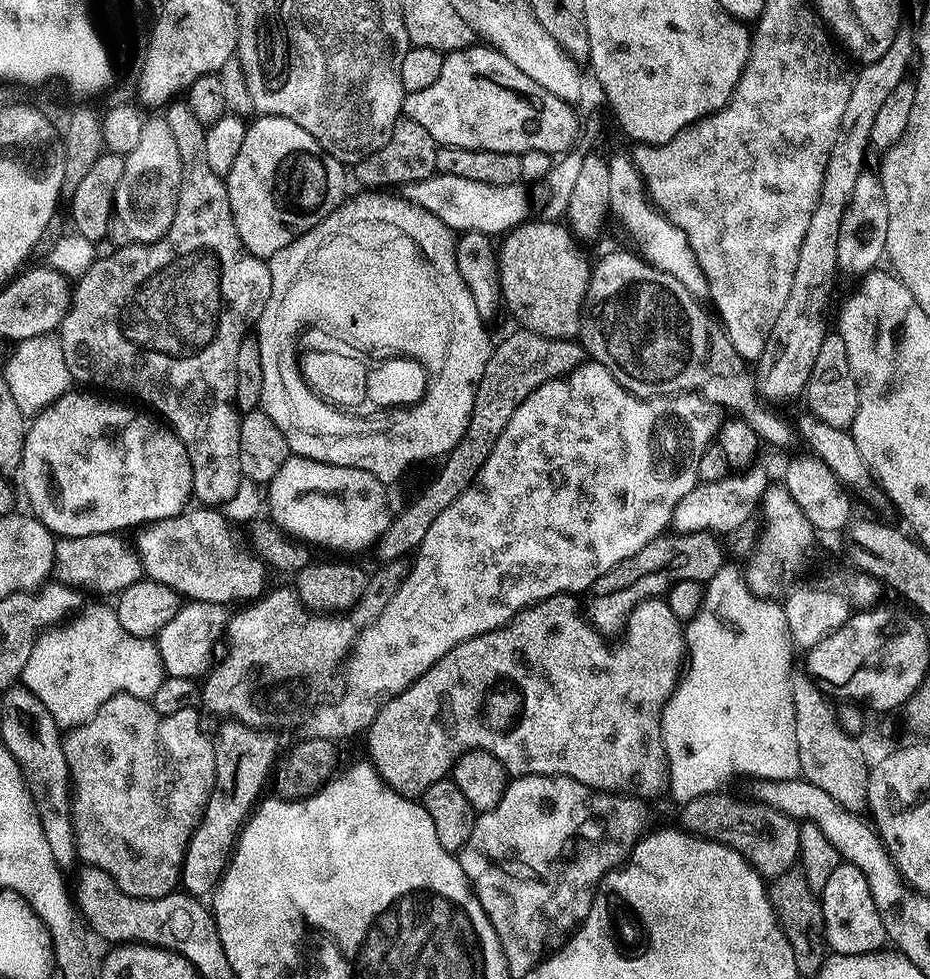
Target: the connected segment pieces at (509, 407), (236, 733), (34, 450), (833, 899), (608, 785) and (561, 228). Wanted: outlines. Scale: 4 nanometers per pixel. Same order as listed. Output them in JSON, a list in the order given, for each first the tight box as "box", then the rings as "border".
[{"box":[374,329,586,563],"border":[[[515,329],[501,343],[493,347],[487,360],[478,390],[475,391],[474,408],[466,434],[445,457],[440,474],[404,510],[393,515],[390,525],[376,540],[374,551],[381,563],[395,563],[402,556],[415,553],[426,538],[430,525],[438,515],[449,508],[476,480],[482,466],[501,437],[506,423],[518,408],[538,388],[548,381],[567,376],[585,363],[586,350],[577,339],[552,339],[528,329]]]},{"box":[180,722,278,898],"border":[[[228,722],[223,726],[225,728],[214,736],[216,745],[214,790],[186,846],[184,861],[180,867],[180,884],[183,891],[197,898],[208,898],[215,893],[216,885],[219,884],[221,876],[228,868],[228,861],[231,860],[232,853],[236,850],[240,830],[261,799],[260,791],[263,790],[264,784],[266,788],[269,783],[278,759],[275,735],[263,730],[247,728],[235,722]]]},{"box":[18,390,192,537],"border":[[[71,390],[44,409],[27,425],[24,433],[24,453],[20,459],[18,476],[24,479],[24,492],[28,495],[31,515],[41,520],[49,532],[57,537],[89,536],[103,532],[123,533],[123,528],[139,529],[141,526],[152,524],[156,520],[165,520],[171,516],[178,516],[189,507],[192,495],[192,467],[190,458],[186,454],[186,446],[176,437],[176,433],[161,422],[155,415],[147,416],[144,412],[135,412],[132,408],[123,408],[120,404],[111,404],[108,400],[99,400],[91,391]]]},{"box":[819,862,886,956],"border":[[[842,862],[826,886],[819,892],[820,905],[824,915],[824,933],[828,947],[833,953],[842,956],[862,956],[867,952],[878,952],[885,947],[886,933],[880,917],[874,894],[870,892],[870,882],[858,866]]]},{"box":[366,594,686,798],"border":[[[565,594],[562,596],[551,596],[545,600],[538,600],[535,604],[529,604],[528,607],[523,608],[518,615],[512,620],[508,621],[500,628],[496,628],[493,632],[487,632],[486,634],[478,634],[474,638],[462,641],[458,646],[454,646],[454,650],[450,650],[442,658],[438,658],[438,662],[434,662],[423,674],[413,682],[406,690],[402,690],[402,694],[398,694],[394,698],[390,698],[390,702],[386,702],[382,706],[380,713],[376,715],[376,721],[374,721],[369,728],[366,730],[366,737],[368,736],[368,754],[372,765],[376,768],[376,773],[388,783],[388,787],[392,788],[398,794],[407,796],[409,798],[420,798],[423,797],[425,790],[430,786],[434,786],[434,782],[445,779],[451,773],[452,767],[456,764],[456,759],[461,756],[464,752],[473,752],[476,748],[480,748],[483,752],[489,752],[494,754],[494,758],[498,758],[498,762],[502,762],[502,766],[509,774],[509,777],[515,778],[518,776],[569,776],[574,778],[578,782],[582,782],[586,786],[595,788],[598,792],[618,792],[626,796],[635,796],[637,798],[649,798],[648,796],[656,796],[659,792],[665,791],[668,783],[668,759],[664,757],[664,743],[662,742],[662,726],[660,725],[660,719],[664,713],[664,703],[667,702],[673,689],[676,688],[676,682],[682,674],[682,665],[686,660],[686,645],[684,643],[684,628],[682,622],[674,613],[670,610],[667,599],[664,598],[653,598],[650,600],[643,600],[628,615],[628,620],[625,621],[622,627],[622,634],[624,637],[621,638],[617,644],[608,645],[603,635],[585,617],[582,615],[582,604],[580,604],[575,595]]]},{"box":[498,218,593,313],"border":[[[543,218],[529,219],[513,228],[512,232],[520,236],[520,240],[516,240],[516,248],[508,248],[505,239],[498,244],[499,290],[503,307],[509,313],[515,308],[584,308],[593,265],[590,262],[588,264],[588,256],[579,248],[577,237],[563,223]]]}]

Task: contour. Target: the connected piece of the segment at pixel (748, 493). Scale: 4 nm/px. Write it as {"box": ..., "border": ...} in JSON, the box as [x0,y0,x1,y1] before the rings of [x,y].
{"box":[674,466,770,534],"border":[[[749,466],[739,474],[729,474],[714,482],[698,482],[694,490],[690,490],[690,494],[678,502],[674,517],[675,531],[725,534],[742,527],[755,512],[757,515],[770,483],[767,470],[756,467]]]}

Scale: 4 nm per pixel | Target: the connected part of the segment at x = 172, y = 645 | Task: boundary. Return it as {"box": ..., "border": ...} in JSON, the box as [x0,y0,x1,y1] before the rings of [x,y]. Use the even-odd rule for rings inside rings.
{"box":[154,600,226,678],"border":[[[193,600],[185,603],[162,626],[159,636],[155,637],[154,643],[160,652],[161,666],[165,673],[178,678],[200,678],[211,669],[214,663],[212,651],[216,648],[216,639],[226,630],[226,608],[222,604],[211,604],[201,600]],[[225,612],[225,616],[224,616]]]}

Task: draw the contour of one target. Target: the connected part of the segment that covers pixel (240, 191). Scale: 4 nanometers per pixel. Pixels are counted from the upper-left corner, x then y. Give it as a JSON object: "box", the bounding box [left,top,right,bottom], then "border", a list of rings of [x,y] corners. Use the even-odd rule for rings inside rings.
{"box":[226,114,346,261],"border":[[[263,114],[257,115],[255,118],[256,121],[251,121],[248,124],[246,138],[242,138],[242,147],[238,149],[238,158],[234,158],[234,166],[230,166],[226,183],[228,185],[228,201],[230,202],[230,210],[234,214],[234,226],[238,230],[238,238],[243,242],[244,249],[247,252],[257,256],[259,260],[267,261],[274,254],[278,254],[278,250],[290,246],[290,242],[294,242],[299,236],[306,234],[314,226],[318,226],[318,222],[322,222],[332,211],[345,203],[344,172],[346,172],[346,168],[339,160],[335,160],[330,154],[326,154],[326,150],[322,150],[322,146],[318,146],[316,139],[310,134],[306,134],[306,130],[302,130],[302,126],[298,126],[298,122],[290,122],[290,118]]]}

